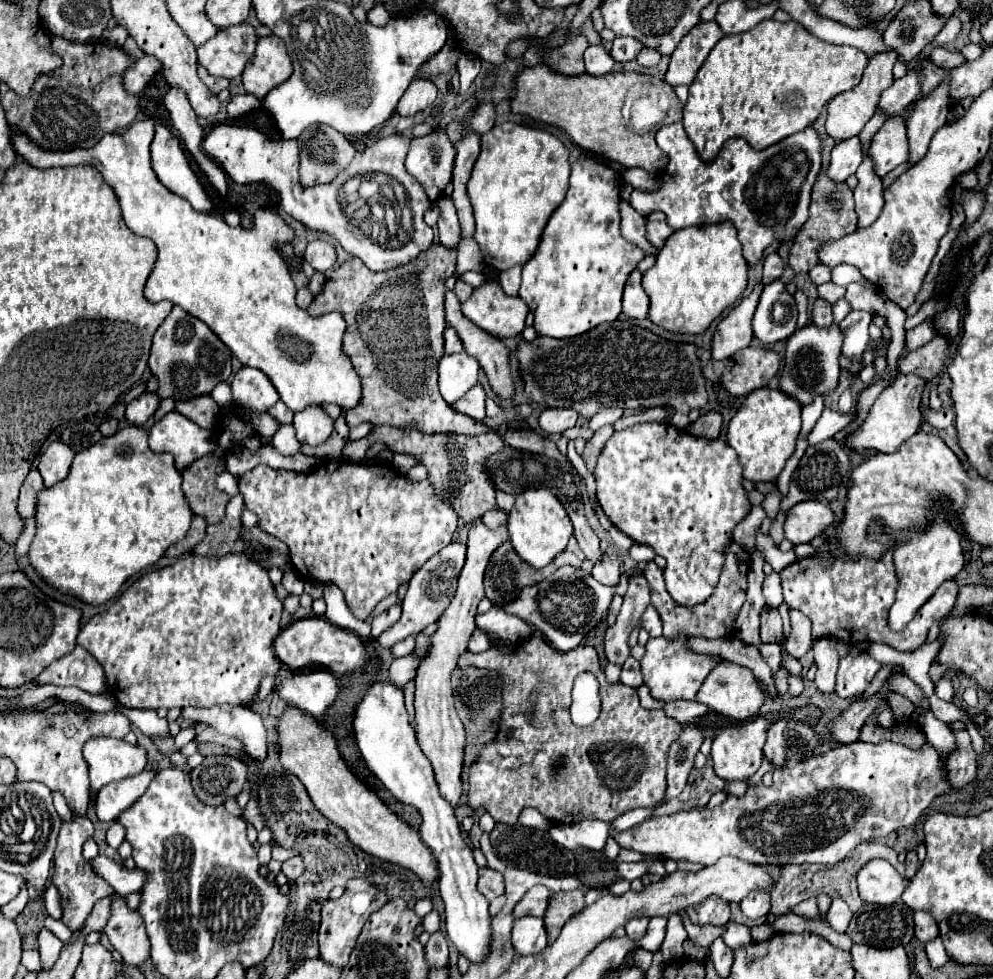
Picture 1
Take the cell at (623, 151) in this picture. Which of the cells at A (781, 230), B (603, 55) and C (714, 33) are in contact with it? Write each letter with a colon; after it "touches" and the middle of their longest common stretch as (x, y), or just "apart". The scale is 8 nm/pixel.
A: touches (660, 147)
B: touches (598, 76)
C: touches (668, 83)

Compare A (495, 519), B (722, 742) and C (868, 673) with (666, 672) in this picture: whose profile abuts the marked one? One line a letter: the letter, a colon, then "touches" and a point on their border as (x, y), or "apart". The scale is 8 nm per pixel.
A: apart
B: apart
C: apart

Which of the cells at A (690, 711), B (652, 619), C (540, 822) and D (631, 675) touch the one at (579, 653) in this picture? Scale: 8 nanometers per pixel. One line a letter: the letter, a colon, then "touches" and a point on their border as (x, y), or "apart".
A: touches (671, 716)
B: apart
C: touches (536, 810)
D: touches (627, 684)

